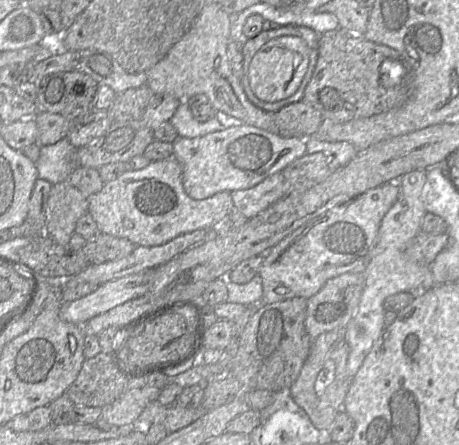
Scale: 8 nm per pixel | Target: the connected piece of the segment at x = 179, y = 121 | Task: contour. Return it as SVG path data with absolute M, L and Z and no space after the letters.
M187 100L181 101L170 123L176 129L179 137L196 138L208 133L226 129L215 117L205 122L197 121L191 112Z

